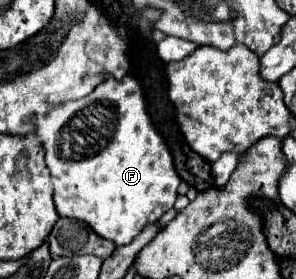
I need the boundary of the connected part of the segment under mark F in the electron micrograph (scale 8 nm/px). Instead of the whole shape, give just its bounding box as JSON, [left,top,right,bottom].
[36,75,180,247]

